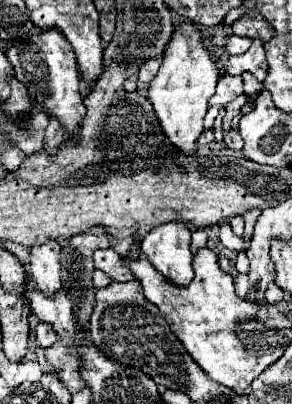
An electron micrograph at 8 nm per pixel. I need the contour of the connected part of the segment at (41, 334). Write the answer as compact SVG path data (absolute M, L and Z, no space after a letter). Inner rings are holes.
M38 323L38 327L36 327L36 343L38 343L38 347L42 347L42 349L52 347L56 343L56 339L58 337L56 337L54 329L48 323Z

